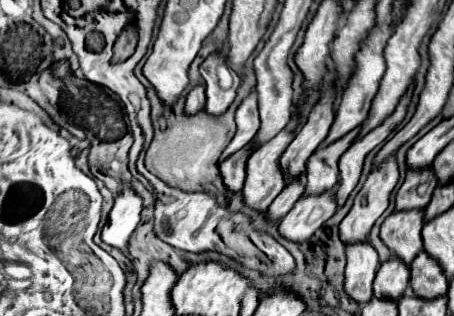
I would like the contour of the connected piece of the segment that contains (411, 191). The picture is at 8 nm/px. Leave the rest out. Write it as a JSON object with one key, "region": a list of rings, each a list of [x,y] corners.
{"region":[[[408,170],[404,184],[396,194],[396,210],[424,208],[432,198],[432,190],[438,186],[438,178],[428,170]]]}

